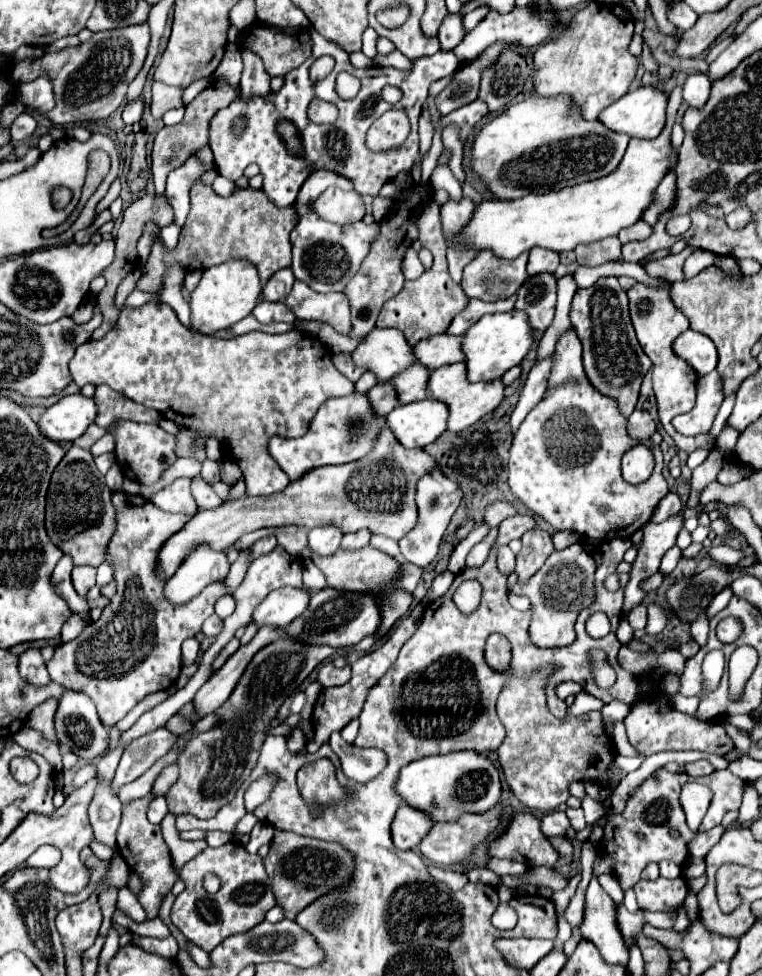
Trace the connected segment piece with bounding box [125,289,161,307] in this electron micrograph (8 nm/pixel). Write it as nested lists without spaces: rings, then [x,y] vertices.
[[[135,289],[129,297],[127,297],[127,301],[125,301],[125,305],[129,305],[129,307],[139,307],[139,305],[145,305],[147,301],[161,301],[159,299],[159,295],[157,293],[147,293],[147,291],[139,291],[139,289]]]

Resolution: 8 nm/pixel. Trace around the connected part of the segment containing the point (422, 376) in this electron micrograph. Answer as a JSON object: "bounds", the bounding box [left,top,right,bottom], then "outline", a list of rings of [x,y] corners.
{"bounds":[391,363,431,403],"outline":[[[415,363],[403,375],[395,375],[391,383],[395,383],[395,389],[399,391],[399,403],[411,403],[421,401],[427,397],[427,383],[429,383],[431,369],[423,367],[421,363]]]}

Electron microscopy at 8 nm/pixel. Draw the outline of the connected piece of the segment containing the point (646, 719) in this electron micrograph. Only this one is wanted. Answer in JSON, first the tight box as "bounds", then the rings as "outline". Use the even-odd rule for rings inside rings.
{"bounds":[625,697,731,755],"outline":[[[663,697],[637,699],[625,717],[629,743],[643,755],[653,755],[657,751],[707,751],[715,755],[727,755],[731,739],[719,723],[703,723],[691,715],[685,715],[671,705],[663,709]]]}

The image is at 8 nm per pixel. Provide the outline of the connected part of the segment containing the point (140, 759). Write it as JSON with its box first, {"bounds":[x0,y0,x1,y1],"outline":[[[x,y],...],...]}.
{"bounds":[111,731,177,795],"outline":[[[151,731],[135,739],[135,743],[131,743],[123,753],[121,763],[117,767],[115,779],[111,783],[113,795],[119,793],[119,787],[141,777],[159,757],[167,755],[175,745],[175,741],[177,737],[171,731]]]}

